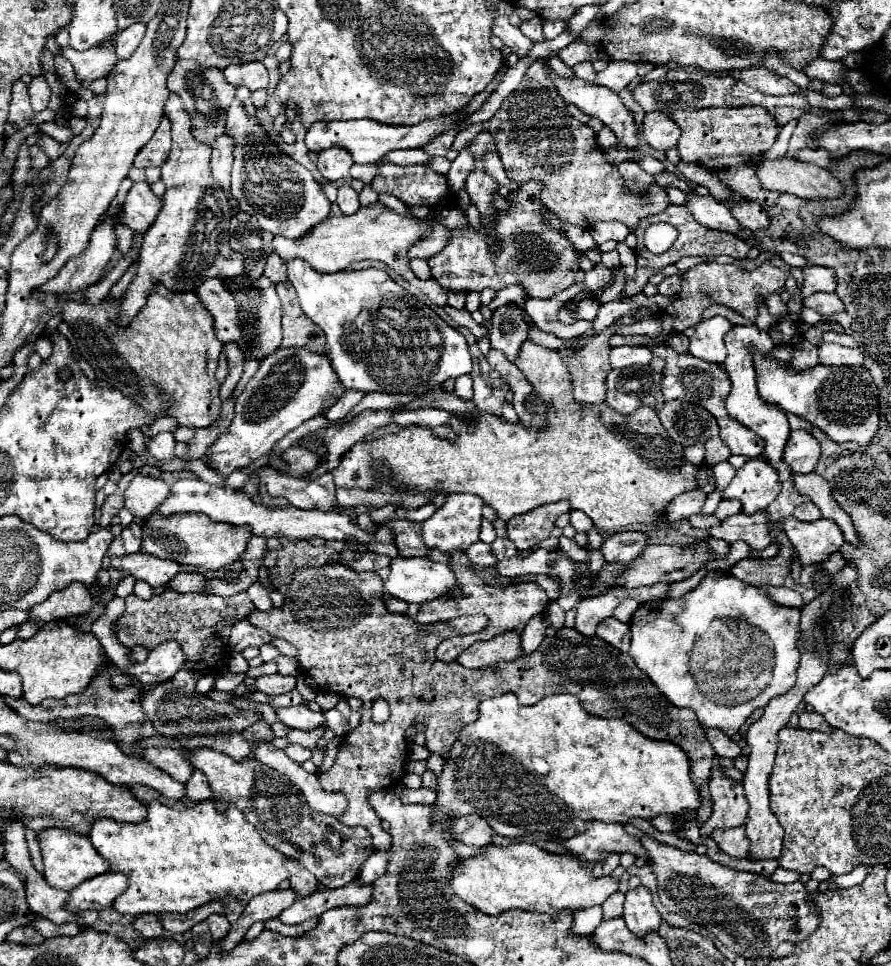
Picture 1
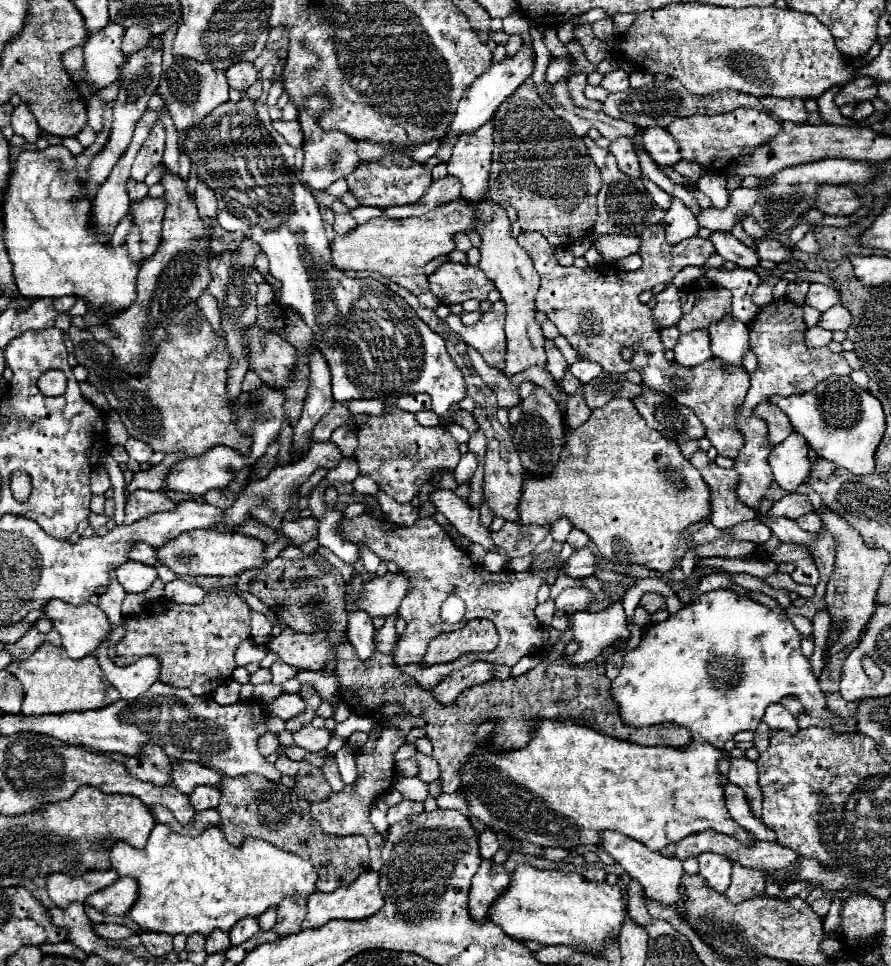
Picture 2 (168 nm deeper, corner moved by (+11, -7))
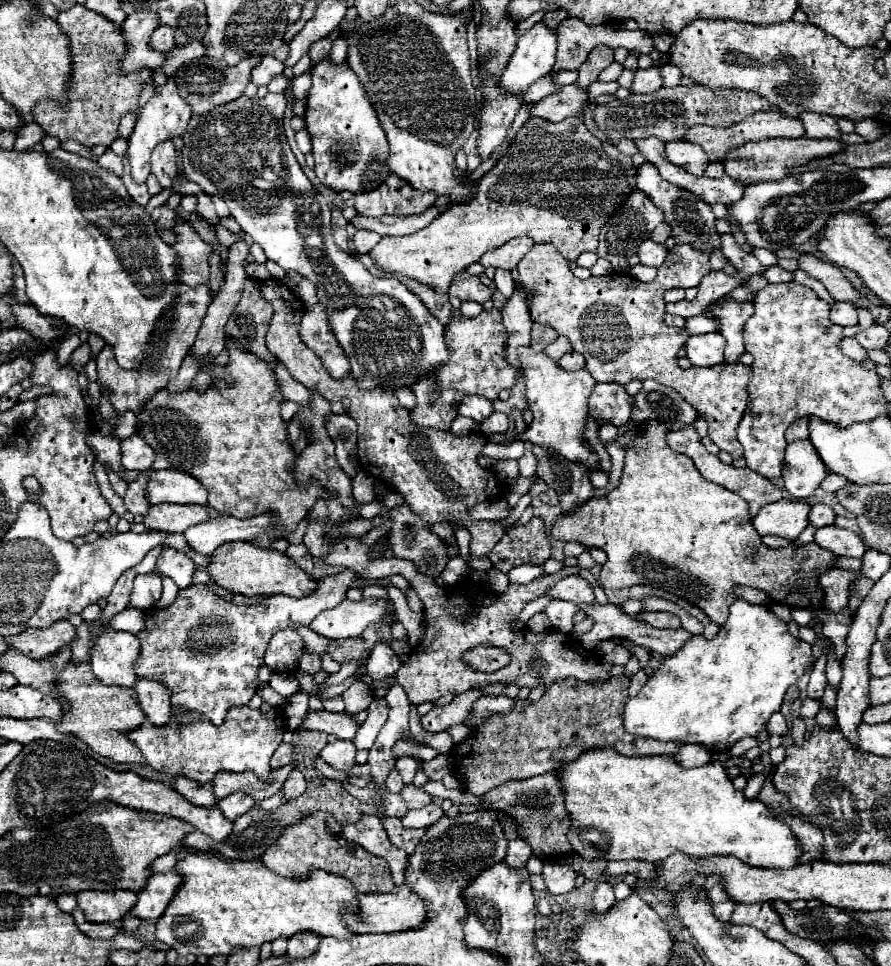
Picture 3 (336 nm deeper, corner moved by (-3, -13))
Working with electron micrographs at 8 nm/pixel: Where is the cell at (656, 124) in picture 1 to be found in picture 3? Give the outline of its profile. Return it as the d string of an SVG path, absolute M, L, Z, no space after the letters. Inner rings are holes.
M686 140L666 142L666 156L672 164L686 168L694 176L702 176L704 168L708 166L708 156L698 148L698 144L690 144Z

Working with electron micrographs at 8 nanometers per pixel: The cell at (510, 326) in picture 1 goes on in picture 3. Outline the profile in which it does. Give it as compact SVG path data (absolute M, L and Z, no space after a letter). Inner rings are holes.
M514 292L512 298L506 302L506 306L502 308L502 320L508 334L508 352L510 352L506 362L516 370L520 370L518 348L530 346L530 326L532 326L526 296L522 292Z

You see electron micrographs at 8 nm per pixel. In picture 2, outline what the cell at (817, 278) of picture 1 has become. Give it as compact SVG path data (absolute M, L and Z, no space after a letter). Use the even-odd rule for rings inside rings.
M810 284L810 290L806 294L806 304L820 310L820 312L826 312L830 310L832 306L840 304L840 296L834 288L830 286L824 286L824 284Z

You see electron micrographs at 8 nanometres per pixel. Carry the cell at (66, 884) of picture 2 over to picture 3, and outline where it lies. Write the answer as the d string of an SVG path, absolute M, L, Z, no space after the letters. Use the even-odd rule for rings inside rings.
M114 890L114 892L78 892L78 906L82 908L88 922L110 922L120 926L120 918L136 904L136 892Z

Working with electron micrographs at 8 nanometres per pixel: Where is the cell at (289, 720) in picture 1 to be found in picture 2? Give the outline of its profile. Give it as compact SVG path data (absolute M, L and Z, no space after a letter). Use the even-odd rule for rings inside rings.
M304 726L302 730L294 732L294 740L296 740L296 746L308 750L308 752L320 752L328 746L332 734L322 728L322 730L316 730L314 726Z

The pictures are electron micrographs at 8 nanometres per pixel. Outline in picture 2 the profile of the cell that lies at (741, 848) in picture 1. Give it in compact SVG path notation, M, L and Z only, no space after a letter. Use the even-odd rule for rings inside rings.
M704 852L698 856L698 864L700 864L700 870L698 874L706 880L706 884L724 894L726 888L730 886L730 876L732 876L732 862L720 854L714 854L714 852Z

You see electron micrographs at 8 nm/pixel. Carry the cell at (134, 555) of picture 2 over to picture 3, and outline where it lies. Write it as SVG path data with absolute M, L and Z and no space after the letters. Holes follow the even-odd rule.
M164 548L156 562L156 572L162 576L170 576L180 588L190 586L194 570L196 570L196 564L186 554L174 548Z

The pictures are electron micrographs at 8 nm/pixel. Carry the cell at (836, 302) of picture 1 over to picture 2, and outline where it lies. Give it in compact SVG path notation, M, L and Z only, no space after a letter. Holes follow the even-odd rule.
M838 304L838 306L834 306L834 308L830 308L828 312L824 312L822 314L822 318L820 318L820 326L824 328L824 330L848 330L848 326L852 324L852 314L842 306L842 304Z

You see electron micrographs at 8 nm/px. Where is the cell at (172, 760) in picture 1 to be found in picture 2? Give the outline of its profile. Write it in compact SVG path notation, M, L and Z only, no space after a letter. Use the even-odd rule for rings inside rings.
M174 762L172 764L172 784L184 794L192 794L196 786L220 788L222 780L224 780L224 774L214 772L212 768L206 768L198 762Z

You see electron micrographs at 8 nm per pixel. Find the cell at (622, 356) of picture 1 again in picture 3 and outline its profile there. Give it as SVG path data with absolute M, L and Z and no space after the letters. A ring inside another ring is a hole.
M520 348L522 372L526 376L526 402L534 414L530 428L524 432L524 440L530 440L538 446L548 446L558 454L564 454L572 462L582 462L588 468L598 468L598 454L590 452L584 446L582 428L588 414L588 396L596 386L596 380L590 372L566 372L546 352L534 352L532 348Z

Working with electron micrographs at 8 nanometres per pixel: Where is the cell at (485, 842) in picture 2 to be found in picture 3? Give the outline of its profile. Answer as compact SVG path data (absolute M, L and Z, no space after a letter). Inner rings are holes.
M522 838L510 840L508 842L508 854L506 854L504 862L510 868L522 868L524 862L530 858L530 854L532 854L532 848L530 848L530 844L526 840L522 840Z

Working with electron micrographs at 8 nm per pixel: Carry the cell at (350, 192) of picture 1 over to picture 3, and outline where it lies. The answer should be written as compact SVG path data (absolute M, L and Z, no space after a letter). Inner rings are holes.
M356 230L354 234L354 248L358 254L366 254L370 252L370 248L374 248L374 244L378 244L382 236L378 236L376 232L370 232L370 230Z

